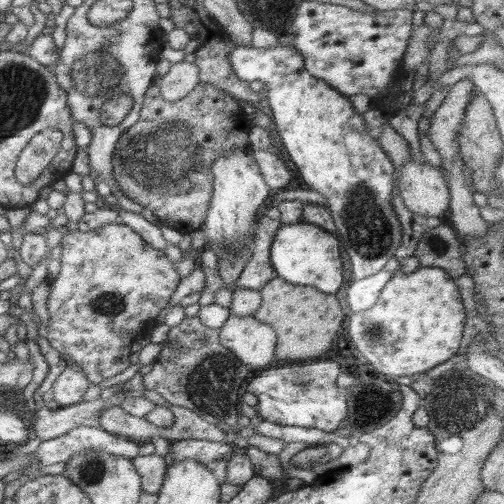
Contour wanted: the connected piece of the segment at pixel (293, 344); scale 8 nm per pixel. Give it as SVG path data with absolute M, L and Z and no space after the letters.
M274 277L260 290L262 302L254 318L268 324L278 334L278 360L308 360L320 358L338 338L342 324L342 308L334 294L324 294L308 285L295 285L282 277Z

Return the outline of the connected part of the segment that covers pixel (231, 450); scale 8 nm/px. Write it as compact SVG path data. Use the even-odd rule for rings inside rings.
M184 439L181 441L174 441L170 450L172 450L174 462L180 462L182 460L196 460L203 466L206 466L208 470L212 471L216 478L222 483L227 482L227 467L235 453L237 448L228 442L212 442L211 440L196 440L196 439Z

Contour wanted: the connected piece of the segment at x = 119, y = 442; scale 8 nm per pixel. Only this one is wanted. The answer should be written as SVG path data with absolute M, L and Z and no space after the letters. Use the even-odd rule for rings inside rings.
M79 426L60 436L42 441L30 457L29 469L44 468L68 462L74 453L100 449L110 454L133 459L138 456L142 442L110 434L102 427Z

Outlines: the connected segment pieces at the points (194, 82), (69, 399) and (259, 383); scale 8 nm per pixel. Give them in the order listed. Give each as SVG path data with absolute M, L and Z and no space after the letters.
M172 63L168 73L157 80L164 100L176 102L201 83L199 68L194 63Z
M68 364L53 383L53 405L67 407L84 401L89 385L87 376L83 372L74 370L72 364Z
M332 360L284 364L258 371L248 380L245 391L254 394L258 403L253 408L263 420L284 426L319 428L324 432L337 432L338 426L349 414L346 396L336 387L340 364Z

